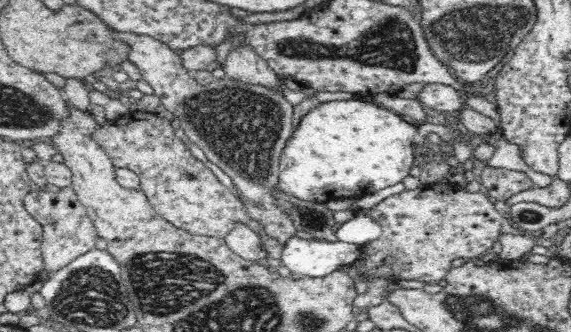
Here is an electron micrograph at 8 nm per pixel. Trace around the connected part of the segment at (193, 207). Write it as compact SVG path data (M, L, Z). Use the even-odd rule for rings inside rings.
M129 112L113 122L104 123L94 131L93 141L112 159L115 167L124 167L138 174L138 182L153 209L174 226L190 233L224 239L235 224L253 229L263 241L267 255L281 259L283 245L264 232L264 226L251 219L245 205L233 190L218 181L204 163L192 156L188 147L176 137L170 120L153 113Z

